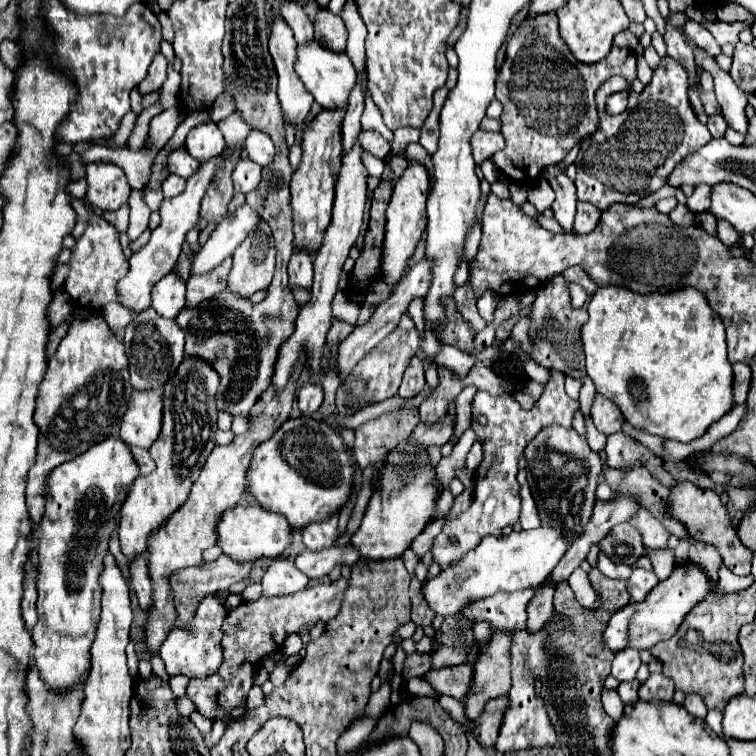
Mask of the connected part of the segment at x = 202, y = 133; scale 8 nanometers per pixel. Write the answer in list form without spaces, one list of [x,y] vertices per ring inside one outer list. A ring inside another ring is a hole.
[[[214,122],[198,124],[190,130],[186,138],[186,150],[198,160],[208,160],[218,156],[224,150],[224,138],[222,132],[218,132],[218,126]]]

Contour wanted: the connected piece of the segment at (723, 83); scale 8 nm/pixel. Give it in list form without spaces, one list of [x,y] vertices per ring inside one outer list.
[[[686,36],[686,42],[694,48],[696,64],[702,66],[706,72],[714,76],[714,92],[718,98],[718,104],[722,108],[722,116],[730,128],[734,128],[740,134],[748,132],[748,116],[746,116],[746,106],[748,106],[748,94],[742,92],[734,80],[730,78],[728,72],[724,72],[710,54],[702,52],[696,48],[696,44]]]

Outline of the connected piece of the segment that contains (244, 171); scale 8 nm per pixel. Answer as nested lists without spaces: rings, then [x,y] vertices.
[[[240,158],[234,172],[232,172],[232,182],[236,192],[248,194],[260,184],[260,166],[254,164],[250,158]]]

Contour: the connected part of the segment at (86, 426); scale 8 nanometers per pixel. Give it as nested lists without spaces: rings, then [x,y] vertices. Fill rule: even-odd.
[[[74,318],[62,338],[56,354],[40,384],[36,418],[40,426],[36,464],[28,472],[26,500],[34,530],[44,512],[44,480],[52,468],[80,456],[92,444],[106,438],[120,438],[120,424],[128,410],[132,384],[128,380],[128,358],[122,340],[118,340],[106,320]]]

